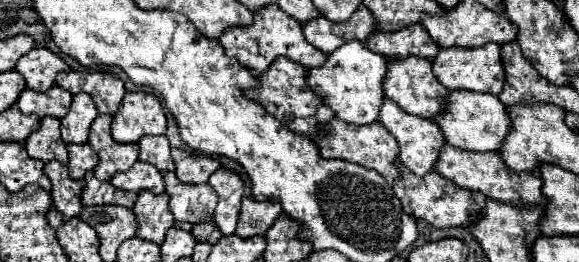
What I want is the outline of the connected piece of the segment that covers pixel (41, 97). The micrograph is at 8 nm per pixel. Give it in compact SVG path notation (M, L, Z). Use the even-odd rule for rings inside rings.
M53 86L47 92L33 92L27 88L19 96L17 106L23 114L37 114L39 118L43 118L43 116L63 118L69 112L71 98L73 96L61 86Z

